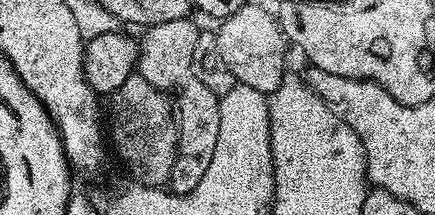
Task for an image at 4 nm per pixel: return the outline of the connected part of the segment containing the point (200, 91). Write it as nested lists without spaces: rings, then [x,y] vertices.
[[[191,18],[175,19],[174,21],[162,21],[147,28],[143,32],[144,40],[139,40],[140,57],[138,60],[138,73],[158,90],[167,92],[175,108],[177,127],[177,155],[174,157],[173,171],[169,175],[167,186],[172,187],[173,196],[186,197],[198,184],[202,182],[202,176],[206,174],[206,168],[210,166],[210,160],[214,157],[214,145],[218,145],[218,121],[220,120],[220,96],[210,93],[198,77],[192,75],[192,62],[194,61],[194,44],[197,43],[201,33],[199,26],[192,24]]]

